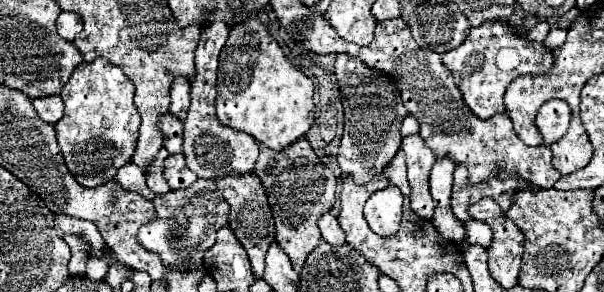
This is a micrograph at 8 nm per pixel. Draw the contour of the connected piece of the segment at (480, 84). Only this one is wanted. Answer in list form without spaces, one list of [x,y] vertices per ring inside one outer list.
[[[487,22],[485,26],[473,28],[469,32],[469,38],[457,50],[443,54],[443,64],[453,74],[453,80],[457,82],[465,104],[481,120],[489,120],[495,114],[505,112],[503,94],[511,80],[521,74],[545,74],[553,66],[551,50],[547,50],[539,42],[515,36],[517,30],[519,28],[511,24]]]

